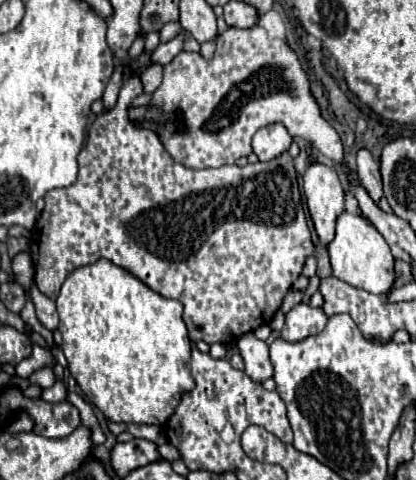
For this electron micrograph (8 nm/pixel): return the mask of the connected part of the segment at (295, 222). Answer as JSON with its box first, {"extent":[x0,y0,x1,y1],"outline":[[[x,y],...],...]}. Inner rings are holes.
{"extent":[31,77,313,343],"outline":[[[133,77],[129,81],[123,83],[117,105],[113,109],[109,109],[107,113],[101,113],[93,127],[87,133],[87,143],[81,149],[77,161],[79,161],[79,175],[77,181],[69,187],[61,187],[61,189],[51,189],[45,195],[45,209],[39,215],[39,221],[33,227],[31,233],[31,259],[35,265],[35,283],[39,287],[41,293],[45,293],[49,299],[57,299],[61,283],[65,281],[65,277],[81,267],[81,265],[89,265],[95,263],[99,257],[107,257],[109,261],[113,261],[115,265],[127,269],[129,273],[133,273],[135,277],[139,277],[145,285],[149,285],[153,291],[161,293],[163,297],[171,297],[177,299],[185,305],[183,311],[183,321],[189,329],[189,339],[195,341],[205,341],[205,343],[231,343],[237,341],[241,335],[257,329],[259,325],[269,325],[275,311],[281,307],[281,301],[285,297],[285,293],[291,289],[291,285],[297,281],[297,277],[301,275],[301,269],[305,265],[305,259],[309,255],[313,255],[313,241],[311,241],[311,231],[307,227],[305,221],[305,213],[303,213],[303,205],[301,205],[301,195],[299,195],[299,187],[297,187],[297,177],[295,177],[295,169],[293,169],[293,159],[291,155],[285,151],[283,155],[279,155],[273,161],[267,163],[247,163],[245,167],[237,167],[237,165],[223,165],[217,169],[189,169],[181,163],[177,163],[163,147],[163,143],[159,141],[155,131],[145,131],[145,129],[137,129],[129,123],[125,109],[131,105],[131,101],[143,93],[143,83],[140,77]]]}

